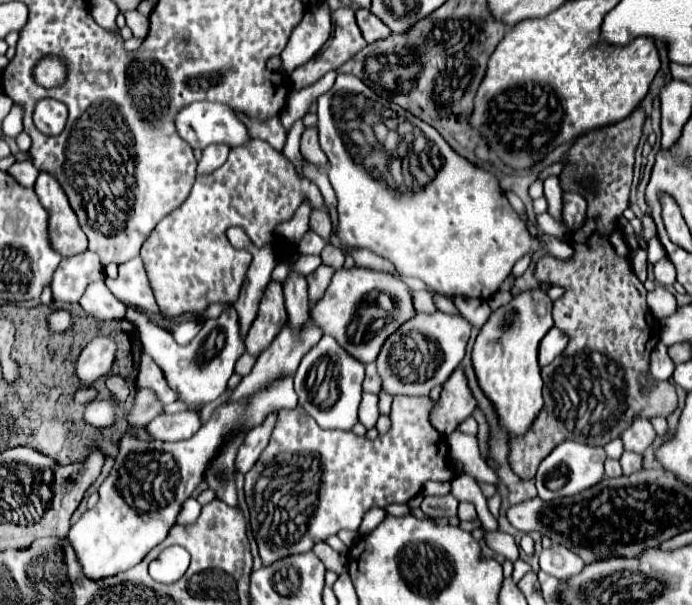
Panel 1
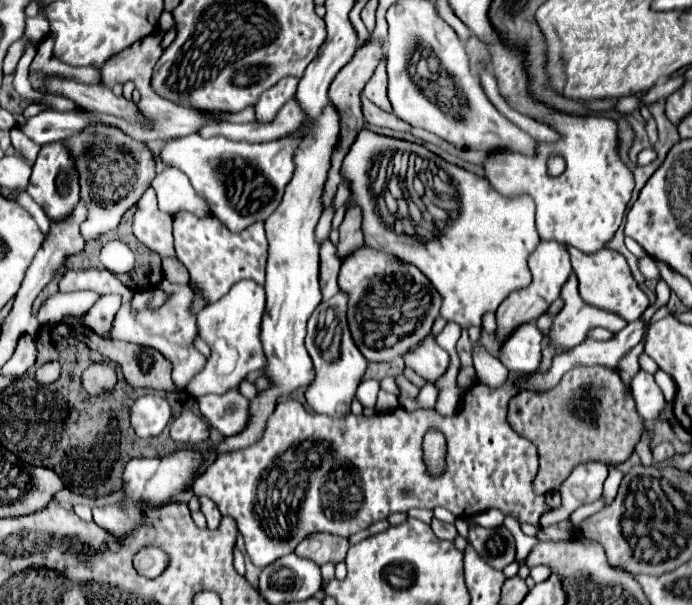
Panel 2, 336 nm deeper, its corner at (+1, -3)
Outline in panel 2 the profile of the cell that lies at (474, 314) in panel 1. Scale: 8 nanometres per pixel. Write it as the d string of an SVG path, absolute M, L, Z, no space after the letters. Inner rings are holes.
M469 328L469 340L471 340L471 352L473 352L473 366L477 372L477 378L489 386L501 386L507 380L509 370L495 358L491 356L481 344L481 328Z

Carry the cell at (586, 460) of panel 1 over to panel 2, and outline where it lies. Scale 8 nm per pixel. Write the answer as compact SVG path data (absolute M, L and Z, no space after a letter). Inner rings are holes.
M587 462L577 466L559 490L563 504L581 506L599 500L607 474L609 470L601 462Z

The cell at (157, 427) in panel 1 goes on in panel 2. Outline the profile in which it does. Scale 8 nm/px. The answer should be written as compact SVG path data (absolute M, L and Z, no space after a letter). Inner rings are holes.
M239 386L231 388L223 396L209 394L197 398L197 402L211 428L217 428L223 436L233 436L249 424L249 398L239 392Z

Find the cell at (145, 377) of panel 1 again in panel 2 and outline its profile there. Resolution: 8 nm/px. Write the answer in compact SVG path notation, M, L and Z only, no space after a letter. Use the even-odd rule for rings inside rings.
M161 280L159 284L161 290L169 294L167 304L163 304L157 312L119 312L115 318L115 340L129 340L141 346L151 346L159 350L167 360L173 364L173 382L177 388L187 388L187 382L201 372L201 366L205 366L205 356L193 346L193 340L197 338L197 322L195 314L191 312L193 304L193 294L187 284L173 284L169 280Z

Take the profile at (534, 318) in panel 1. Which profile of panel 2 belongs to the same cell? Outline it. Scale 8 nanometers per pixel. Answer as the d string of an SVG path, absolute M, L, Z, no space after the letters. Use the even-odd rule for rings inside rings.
M541 240L539 246L535 248L535 252L529 256L529 270L533 274L533 282L527 288L511 292L497 308L497 324L499 324L497 334L499 334L501 342L513 332L515 326L539 318L549 308L549 304L559 298L563 284L569 280L569 276L573 272L567 246L561 242L555 242L555 240Z

